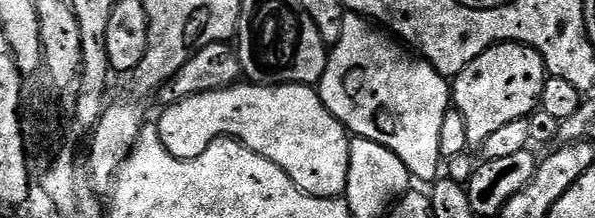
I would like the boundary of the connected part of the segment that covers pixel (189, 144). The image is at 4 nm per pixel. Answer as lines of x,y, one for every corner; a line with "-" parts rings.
239,83
220,91
204,91
200,95
185,97
175,105
167,105
161,110
162,118
156,121
160,139
168,147
168,155
176,159
196,159
208,151
213,141
229,139
239,141
244,147
256,151
264,159
276,163
300,191
313,197
338,199
345,194
348,183
349,145
351,134
341,125
322,102
317,88
313,85
284,85
281,83
261,83
246,85

